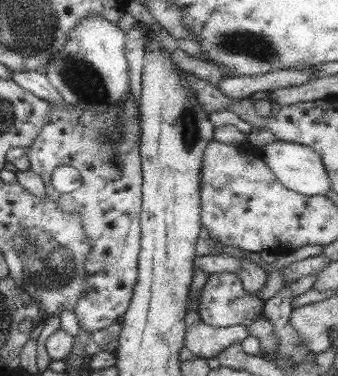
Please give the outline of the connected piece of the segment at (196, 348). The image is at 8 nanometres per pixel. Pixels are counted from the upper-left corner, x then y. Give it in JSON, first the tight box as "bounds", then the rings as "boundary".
{"bounds":[184,320,248,359],"boundary":[[[200,320],[184,331],[184,348],[199,359],[212,358],[224,348],[240,344],[248,335],[246,327],[242,325],[216,328]]]}

